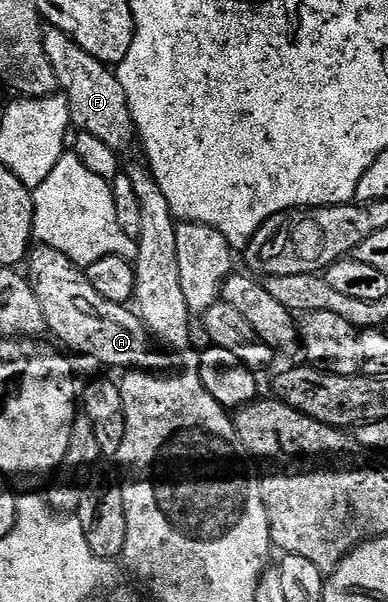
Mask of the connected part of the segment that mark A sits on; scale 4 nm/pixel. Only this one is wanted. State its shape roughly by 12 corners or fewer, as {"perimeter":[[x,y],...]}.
{"perimeter":[[34,246],[27,275],[48,334],[105,367],[161,373],[136,310]]}

